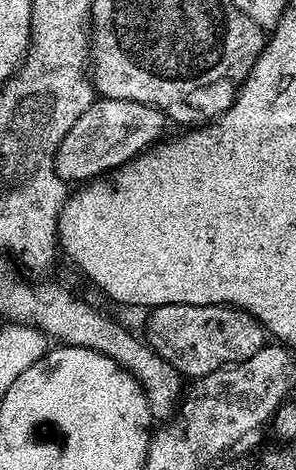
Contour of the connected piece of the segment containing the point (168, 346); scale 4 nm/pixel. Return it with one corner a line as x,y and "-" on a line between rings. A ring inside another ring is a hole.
164,304
153,307
147,314
150,315
146,318
145,341
187,379
217,375
256,356
268,342
268,335
258,319
235,306

